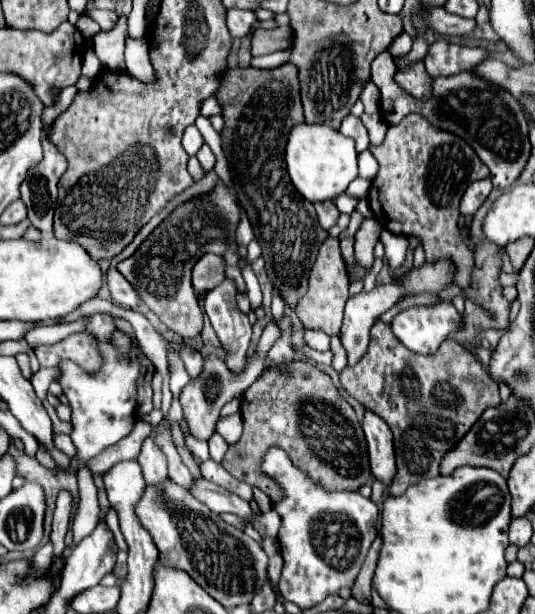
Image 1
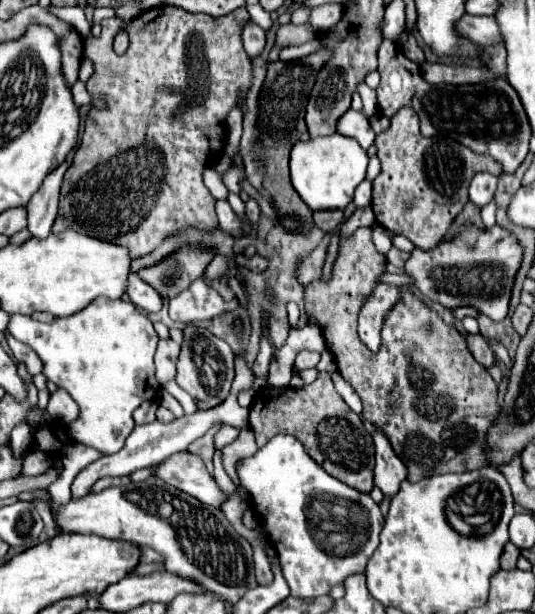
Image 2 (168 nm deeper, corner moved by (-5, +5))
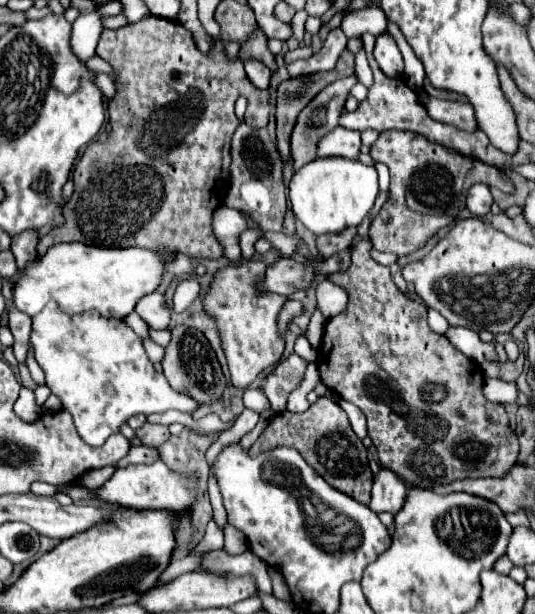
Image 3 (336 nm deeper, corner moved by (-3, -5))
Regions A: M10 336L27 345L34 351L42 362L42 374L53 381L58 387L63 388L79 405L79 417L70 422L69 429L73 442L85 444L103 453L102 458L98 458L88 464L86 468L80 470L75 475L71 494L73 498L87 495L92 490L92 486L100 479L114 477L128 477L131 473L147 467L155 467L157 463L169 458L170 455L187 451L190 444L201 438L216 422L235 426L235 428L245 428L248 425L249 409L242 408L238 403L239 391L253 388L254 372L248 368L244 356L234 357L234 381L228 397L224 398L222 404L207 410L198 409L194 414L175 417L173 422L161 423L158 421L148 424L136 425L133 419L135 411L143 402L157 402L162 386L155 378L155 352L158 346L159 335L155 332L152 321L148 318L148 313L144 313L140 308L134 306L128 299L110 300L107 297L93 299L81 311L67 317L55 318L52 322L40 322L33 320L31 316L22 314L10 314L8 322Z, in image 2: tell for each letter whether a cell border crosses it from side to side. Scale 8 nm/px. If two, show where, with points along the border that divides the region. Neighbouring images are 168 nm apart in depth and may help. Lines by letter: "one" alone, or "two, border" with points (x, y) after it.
A: two, border (136, 425), (119, 449), (104, 455)

